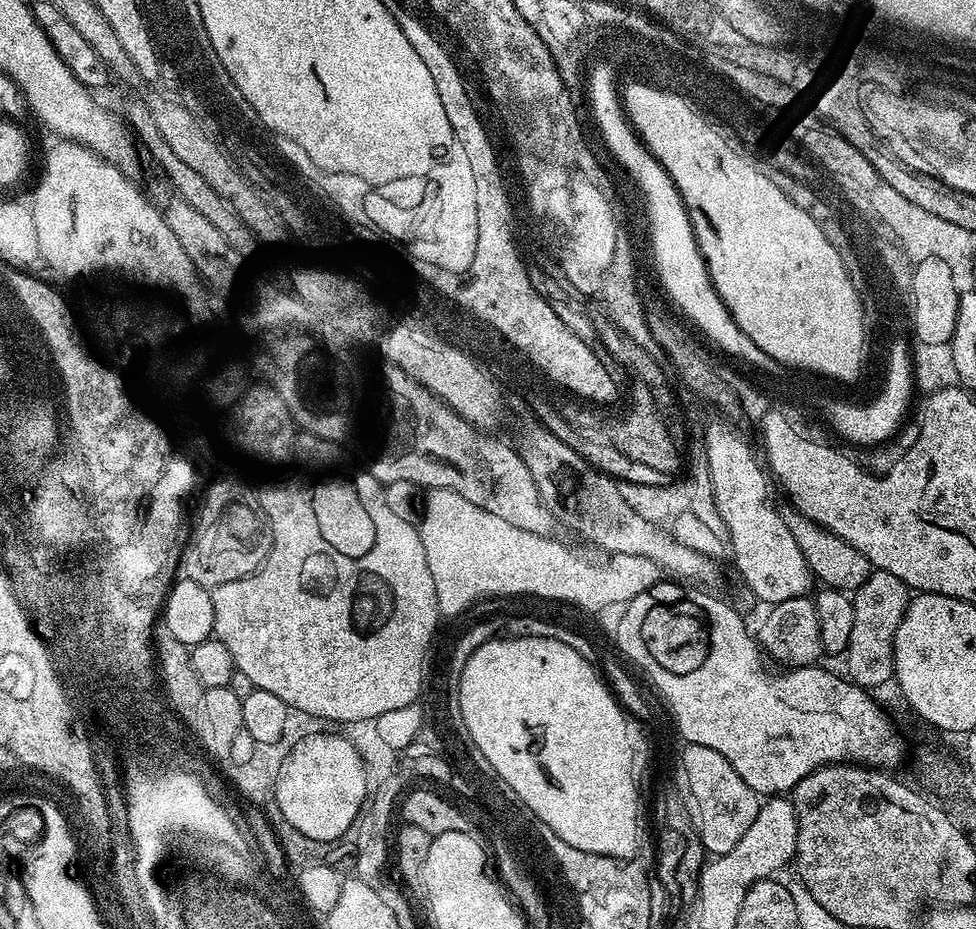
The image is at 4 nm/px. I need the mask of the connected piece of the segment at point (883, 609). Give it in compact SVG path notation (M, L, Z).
M873 570L870 578L866 578L866 582L862 582L862 586L857 592L851 593L852 605L854 606L854 627L850 633L850 642L846 659L848 659L847 679L858 685L860 688L869 690L877 690L884 683L891 681L894 676L892 666L892 639L898 630L898 626L902 622L902 618L908 609L910 599L910 589L908 585L902 582L902 578L894 578L894 574Z

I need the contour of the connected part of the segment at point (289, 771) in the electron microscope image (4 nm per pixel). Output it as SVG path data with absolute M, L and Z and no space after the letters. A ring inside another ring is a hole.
M330 738L304 740L304 745L289 760L282 762L278 772L277 804L290 826L300 830L307 838L339 840L349 835L354 822L352 813L356 811L356 764L352 764L352 756L344 756L344 750L331 748L330 742Z

